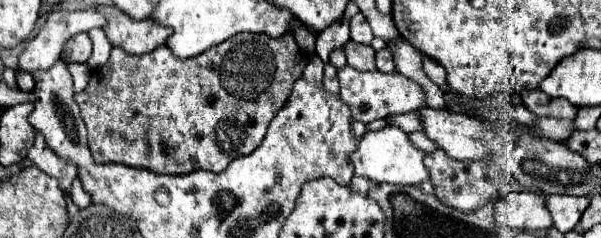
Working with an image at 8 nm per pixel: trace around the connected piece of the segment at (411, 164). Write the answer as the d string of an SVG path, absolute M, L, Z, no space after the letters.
M384 127L380 131L368 131L360 141L358 141L358 149L350 155L350 163L354 165L354 175L360 175L360 177L366 177L378 185L382 183L392 183L392 185L420 185L422 181L428 179L428 171L422 163L424 159L424 151L416 149L410 141L408 141L408 135L398 129L398 127Z

